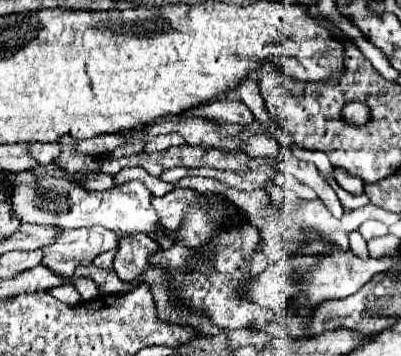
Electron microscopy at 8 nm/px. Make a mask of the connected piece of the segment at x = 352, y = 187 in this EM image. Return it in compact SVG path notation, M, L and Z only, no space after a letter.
M335 170L335 180L337 180L337 184L343 188L343 190L347 190L349 194L363 194L363 182L359 180L359 178L351 178L351 176L347 176L343 170Z

